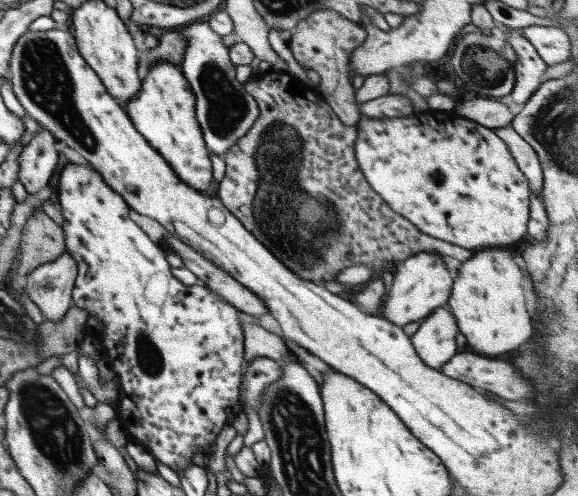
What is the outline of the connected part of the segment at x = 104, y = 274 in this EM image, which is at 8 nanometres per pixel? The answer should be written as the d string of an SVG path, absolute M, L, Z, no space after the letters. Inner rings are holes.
M72 163L62 166L60 169L59 177L56 179L57 202L59 207L61 207L61 214L64 220L62 231L64 232L65 250L77 263L77 277L70 294L71 305L77 308L84 308L88 312L88 318L94 318L102 324L102 329L97 336L100 342L100 359L111 366L120 386L119 399L115 404L116 418L120 422L120 426L125 430L128 442L135 442L138 445L145 446L153 458L175 472L188 468L189 465L193 465L191 456L197 448L201 448L207 457L211 454L215 446L215 438L221 432L221 428L231 425L235 415L242 410L242 403L238 398L238 388L240 387L243 373L242 365L244 364L244 358L242 357L244 336L238 318L240 311L207 287L198 285L185 286L177 278L173 278L165 259L166 253L162 252L155 243L151 242L147 235L139 229L139 226L127 217L128 206L123 202L123 198L113 192L114 190L109 188L109 185L101 179L101 176L94 169L89 168L89 166Z

